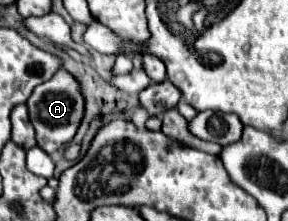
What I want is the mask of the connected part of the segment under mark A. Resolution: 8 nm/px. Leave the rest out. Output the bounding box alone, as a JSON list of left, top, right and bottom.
[27,69,83,153]

